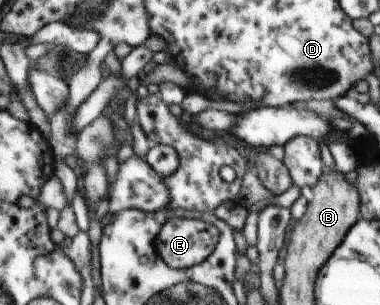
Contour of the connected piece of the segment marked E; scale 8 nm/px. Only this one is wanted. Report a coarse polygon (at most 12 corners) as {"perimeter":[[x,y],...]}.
{"perimeter":[[171,217],[157,238],[162,261],[186,269],[205,260],[215,225]]}

